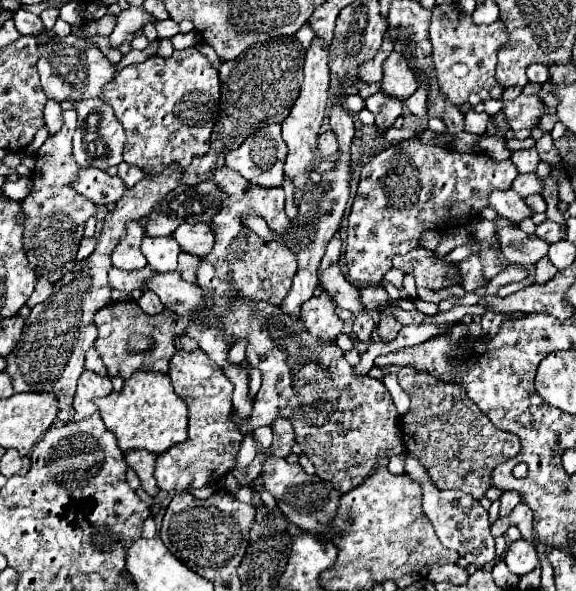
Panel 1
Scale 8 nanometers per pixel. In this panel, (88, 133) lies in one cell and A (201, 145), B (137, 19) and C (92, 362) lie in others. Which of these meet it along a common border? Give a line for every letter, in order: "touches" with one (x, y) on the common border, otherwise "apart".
A: touches (117, 120)
B: apart
C: apart

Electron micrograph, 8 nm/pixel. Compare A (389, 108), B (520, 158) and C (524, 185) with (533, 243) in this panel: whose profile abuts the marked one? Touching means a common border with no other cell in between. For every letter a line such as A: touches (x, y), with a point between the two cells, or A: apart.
A: apart
B: apart
C: apart

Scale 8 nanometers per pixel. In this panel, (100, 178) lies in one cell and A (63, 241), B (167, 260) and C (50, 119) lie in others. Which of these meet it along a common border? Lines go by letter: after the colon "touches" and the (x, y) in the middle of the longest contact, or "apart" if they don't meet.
A: touches (79, 192)
B: apart
C: apart

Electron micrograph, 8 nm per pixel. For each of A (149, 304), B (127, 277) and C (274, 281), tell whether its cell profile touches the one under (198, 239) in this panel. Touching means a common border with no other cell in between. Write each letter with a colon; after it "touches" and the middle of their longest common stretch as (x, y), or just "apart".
A: apart
B: apart
C: touches (214, 240)

